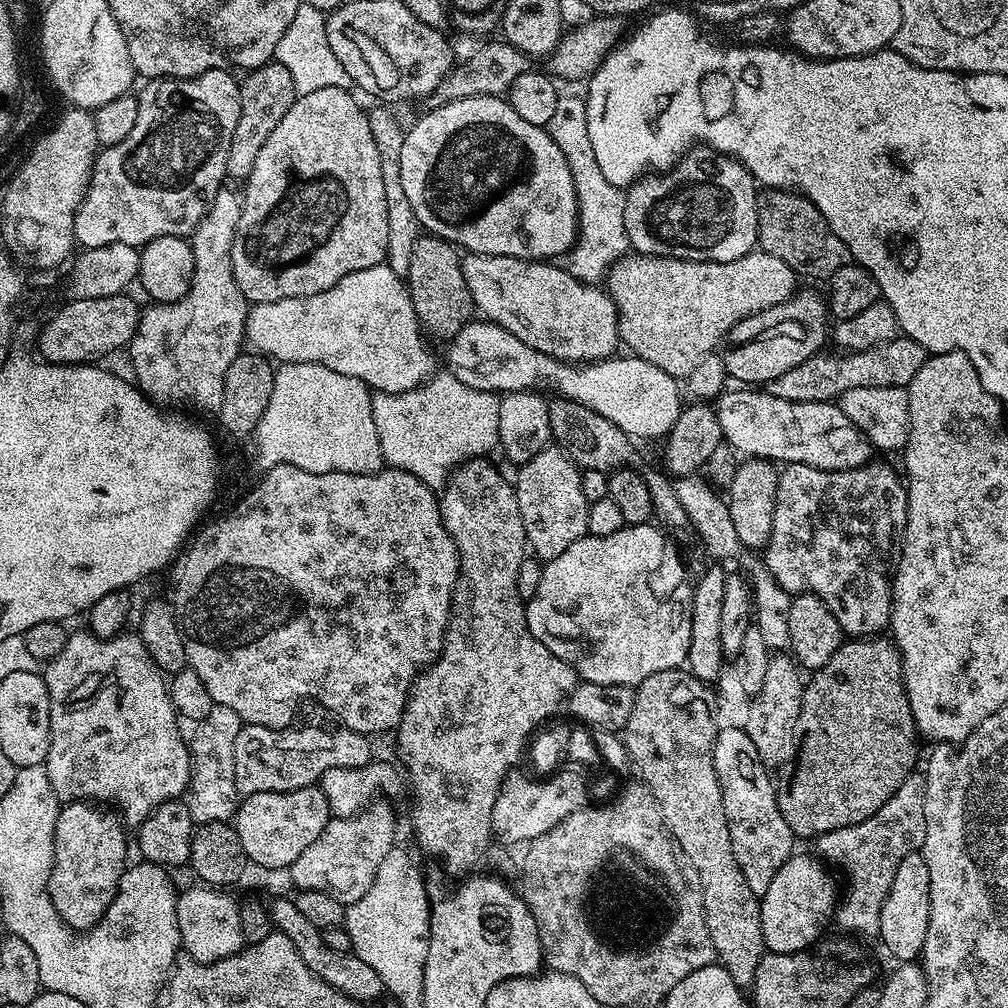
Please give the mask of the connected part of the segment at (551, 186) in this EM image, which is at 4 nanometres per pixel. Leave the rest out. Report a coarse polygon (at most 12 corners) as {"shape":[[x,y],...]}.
{"shape":[[499,96],[425,111],[402,187],[465,253],[551,261],[580,226],[547,128]]}

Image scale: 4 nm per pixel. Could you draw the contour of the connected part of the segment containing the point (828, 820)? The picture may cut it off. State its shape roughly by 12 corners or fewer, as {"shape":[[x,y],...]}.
{"shape":[[845,639],[775,781],[792,835],[870,818],[917,771],[900,652]]}

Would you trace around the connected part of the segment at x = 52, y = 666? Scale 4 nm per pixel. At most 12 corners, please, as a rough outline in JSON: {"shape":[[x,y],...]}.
{"shape":[[140,635],[43,665],[61,801],[139,826],[192,783]]}

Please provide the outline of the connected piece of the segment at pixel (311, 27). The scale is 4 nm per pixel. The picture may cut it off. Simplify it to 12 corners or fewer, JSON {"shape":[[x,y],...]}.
{"shape":[[298,6],[276,47],[301,96],[353,87],[330,50],[326,16]]}

